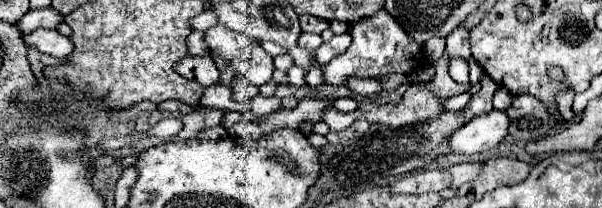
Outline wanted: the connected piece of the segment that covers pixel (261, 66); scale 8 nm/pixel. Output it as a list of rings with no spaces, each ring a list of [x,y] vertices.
[[[254,44],[248,50],[248,60],[234,60],[232,66],[250,78],[250,82],[254,82],[256,86],[262,86],[266,82],[270,82],[272,72],[274,72],[274,64],[272,64],[272,56],[266,54],[262,50],[260,44]]]

